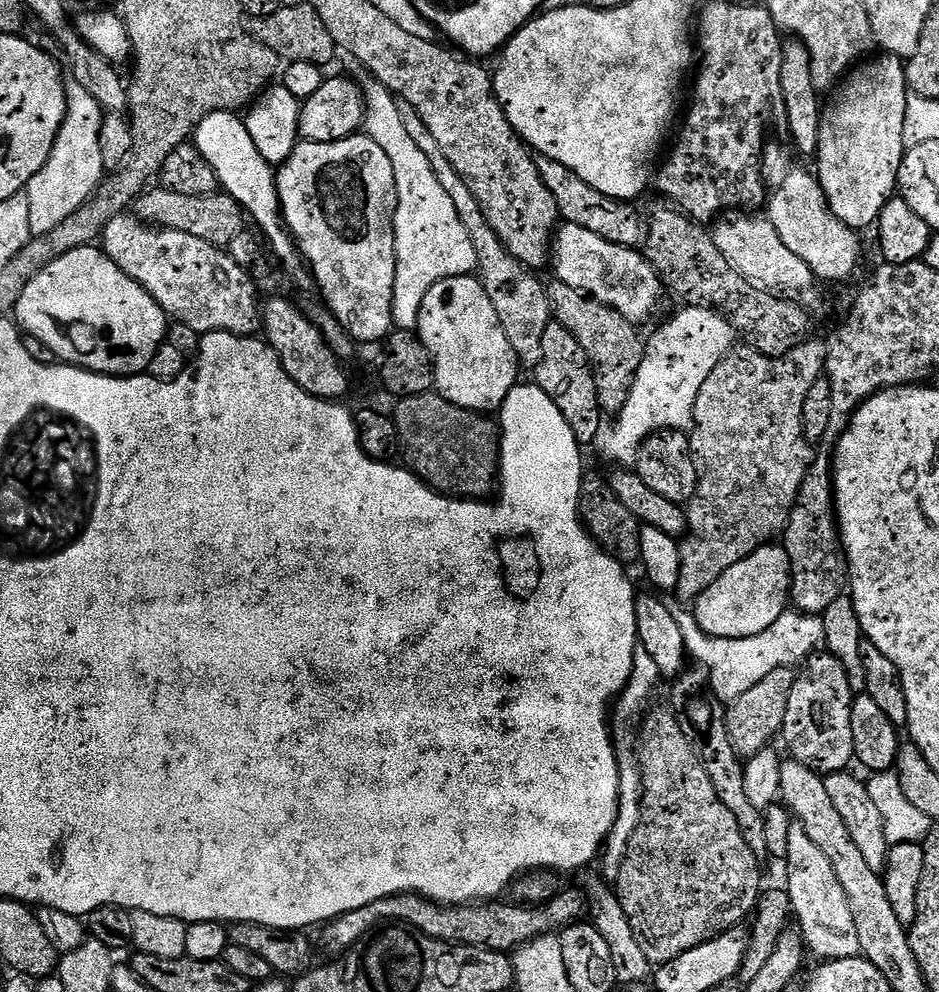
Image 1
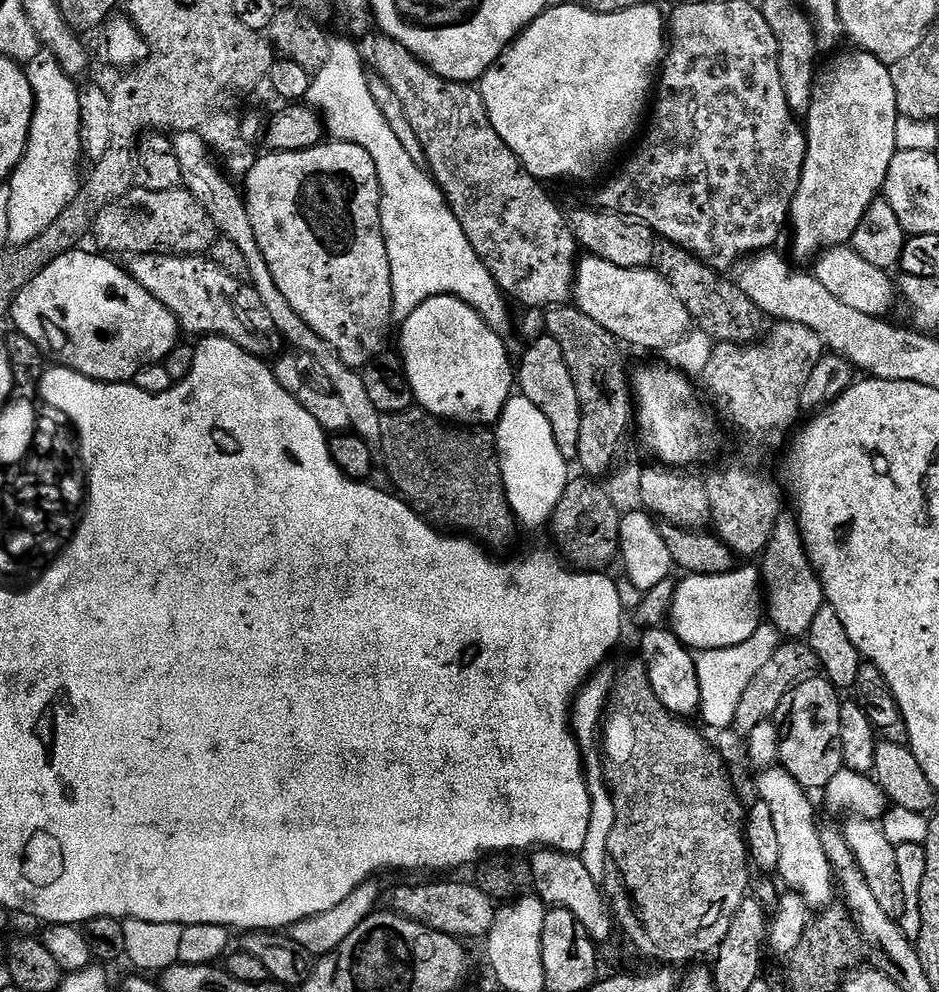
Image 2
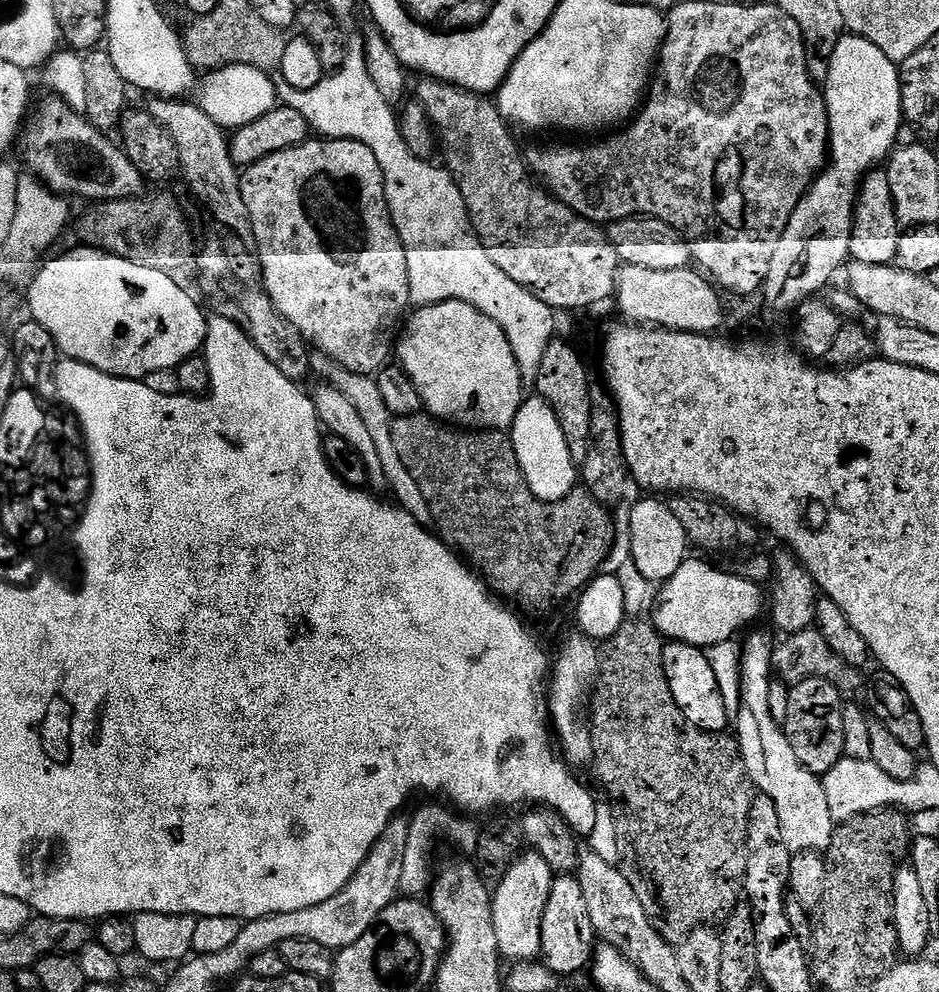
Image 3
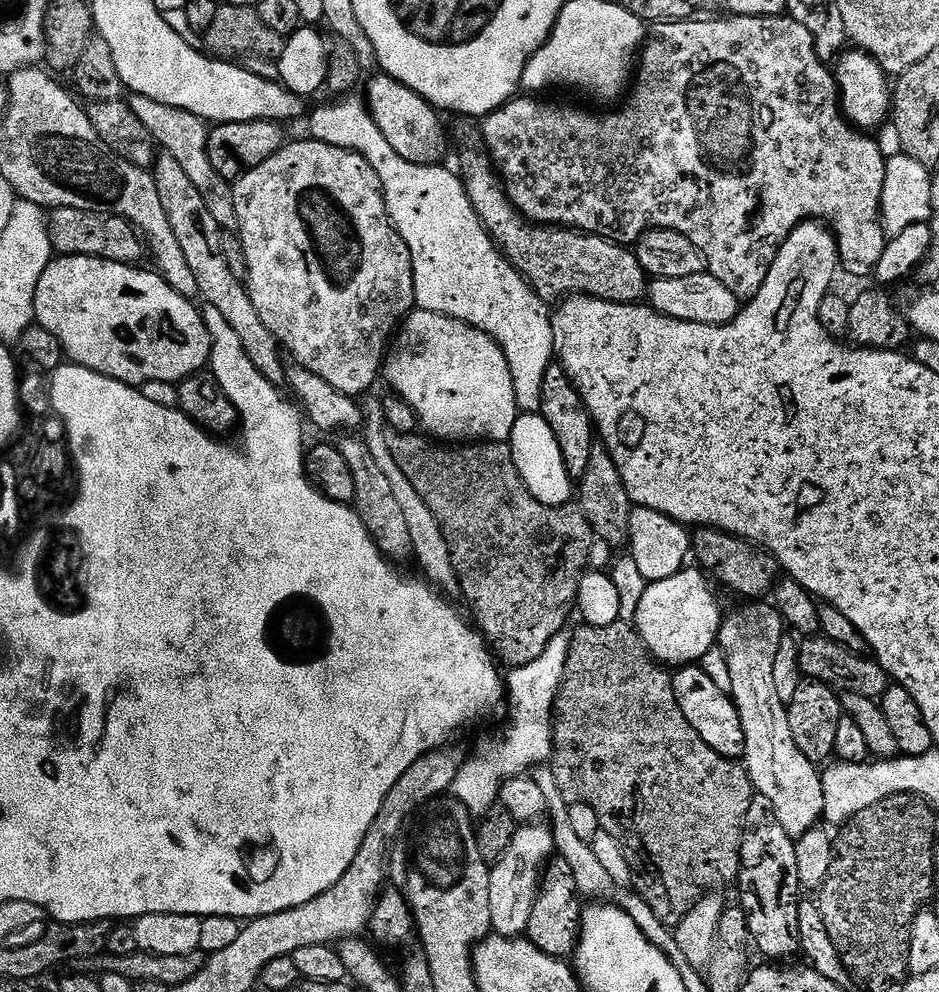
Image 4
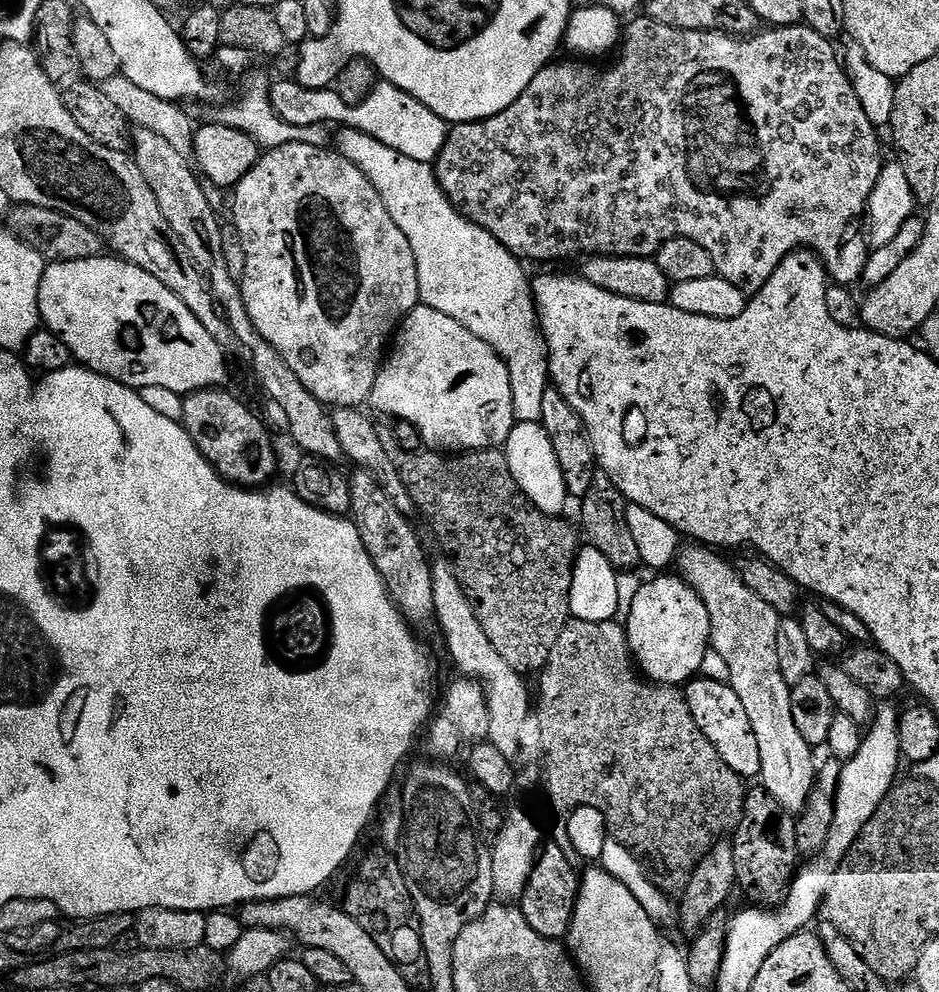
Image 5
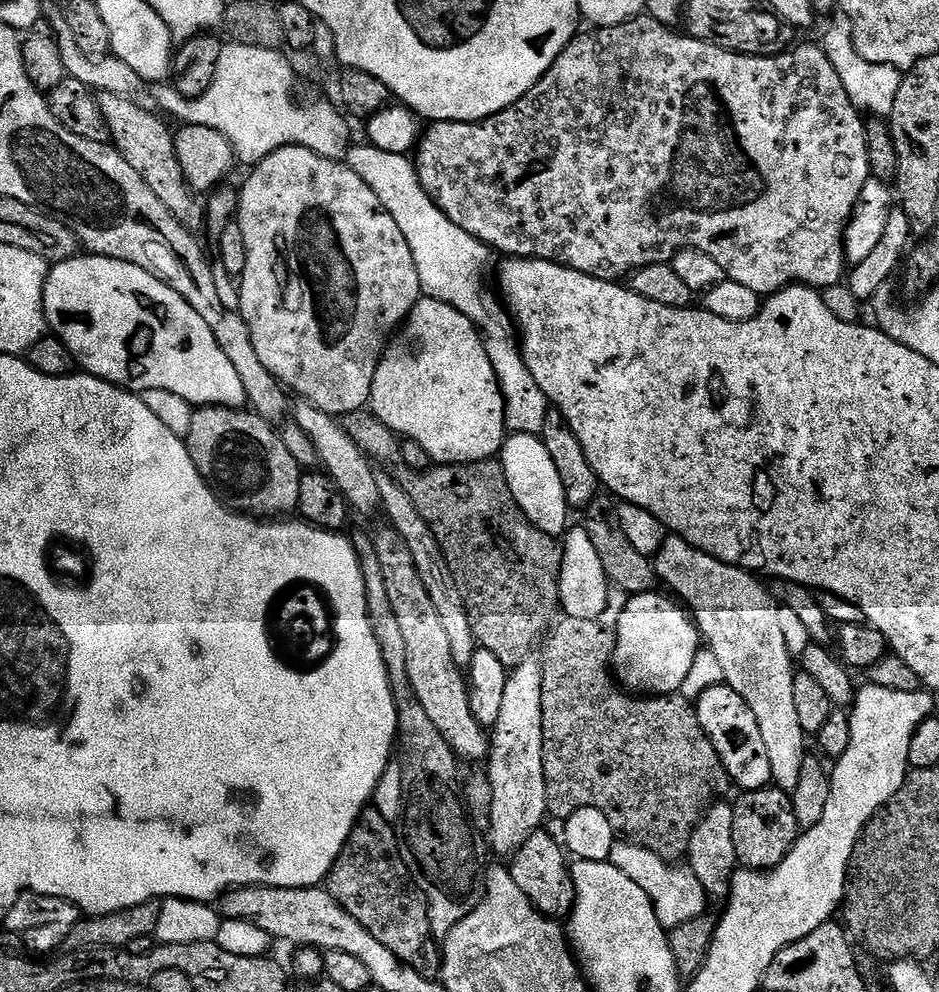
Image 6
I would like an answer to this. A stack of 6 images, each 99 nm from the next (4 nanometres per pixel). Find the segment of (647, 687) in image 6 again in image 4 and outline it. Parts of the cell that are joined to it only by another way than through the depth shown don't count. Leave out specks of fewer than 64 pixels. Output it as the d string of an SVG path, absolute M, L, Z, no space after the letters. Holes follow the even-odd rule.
M685 567L678 574L670 578L653 580L640 596L636 604L636 620L634 627L648 647L648 653L653 660L664 666L692 666L699 662L711 648L717 647L720 635L720 621L722 611L716 596L712 593L709 577L699 567Z

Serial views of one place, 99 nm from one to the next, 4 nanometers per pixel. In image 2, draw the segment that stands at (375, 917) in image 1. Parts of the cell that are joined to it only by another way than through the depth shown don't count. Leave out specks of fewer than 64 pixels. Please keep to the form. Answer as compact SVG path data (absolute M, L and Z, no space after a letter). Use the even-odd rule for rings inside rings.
M436 880L433 884L404 884L396 892L395 911L401 916L409 916L412 920L427 924L449 936L487 937L497 923L497 901L484 892L474 882L463 884L460 880Z

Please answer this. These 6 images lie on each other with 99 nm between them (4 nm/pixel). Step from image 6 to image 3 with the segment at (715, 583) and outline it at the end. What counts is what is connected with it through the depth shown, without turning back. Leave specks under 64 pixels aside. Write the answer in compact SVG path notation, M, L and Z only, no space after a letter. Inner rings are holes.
M751 632L747 633L748 641L743 641L740 649L740 709L734 717L735 739L752 783L763 795L770 797L778 809L782 838L786 838L788 847L796 854L820 850L816 848L827 850L832 847L834 821L821 777L798 762L798 754L794 754L794 746L790 746L788 735L778 723L777 713L770 710L774 640L764 632Z

